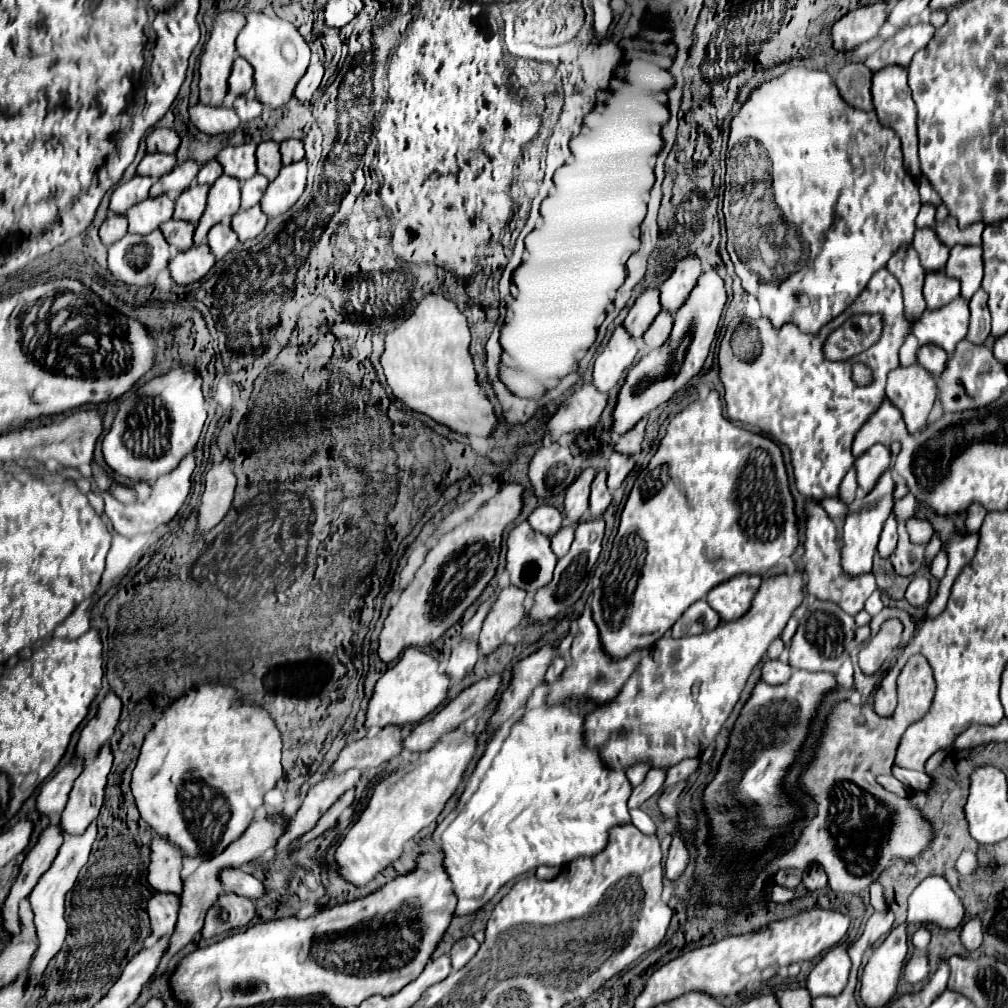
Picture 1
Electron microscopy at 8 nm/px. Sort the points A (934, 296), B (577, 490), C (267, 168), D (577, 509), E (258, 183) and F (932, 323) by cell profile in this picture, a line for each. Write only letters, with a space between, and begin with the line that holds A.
A
B D
C
E
F

